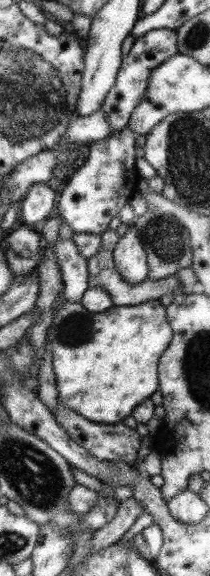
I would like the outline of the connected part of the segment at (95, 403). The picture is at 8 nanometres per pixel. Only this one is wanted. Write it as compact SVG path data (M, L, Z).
M63 299L54 313L51 327L51 355L56 375L57 401L76 411L92 423L118 423L132 409L148 399L158 385L160 353L167 349L172 337L171 327L165 318L165 307L158 299L132 306L112 306L100 313L90 313L79 303Z

